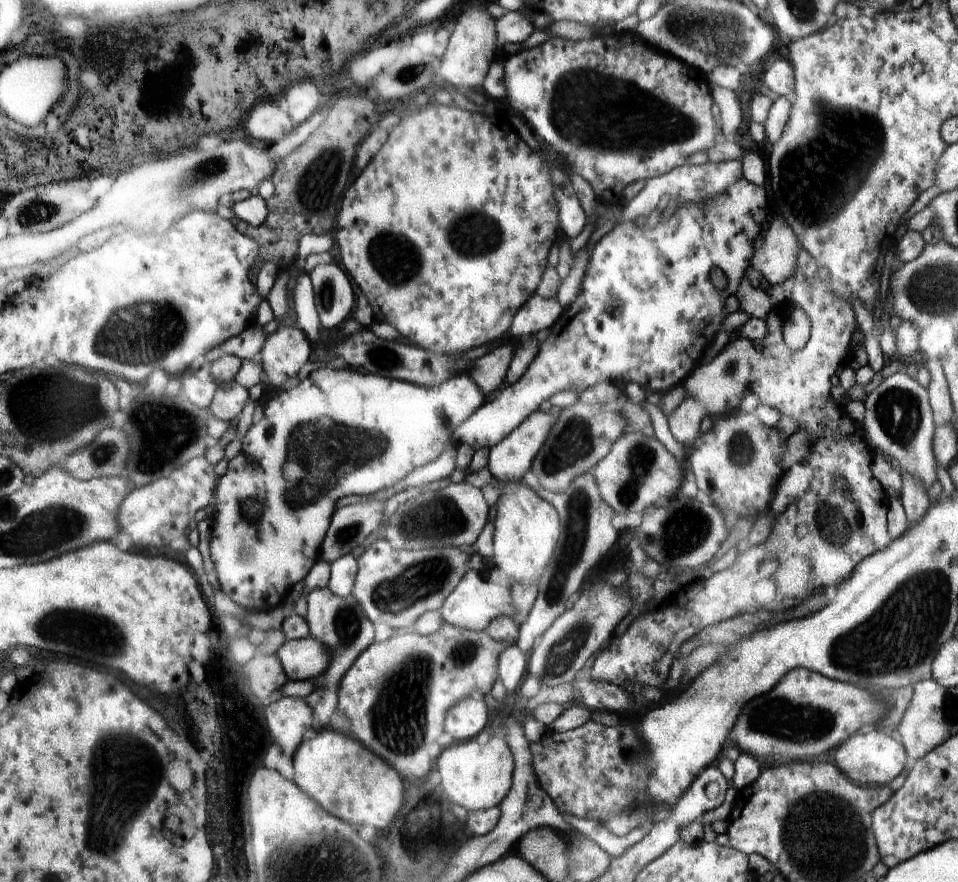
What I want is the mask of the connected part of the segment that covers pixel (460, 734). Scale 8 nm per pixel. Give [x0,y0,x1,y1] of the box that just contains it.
[445,692,490,742]

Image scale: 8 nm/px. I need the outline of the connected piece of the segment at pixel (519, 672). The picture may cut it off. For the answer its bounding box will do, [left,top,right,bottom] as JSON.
[499,644,527,694]

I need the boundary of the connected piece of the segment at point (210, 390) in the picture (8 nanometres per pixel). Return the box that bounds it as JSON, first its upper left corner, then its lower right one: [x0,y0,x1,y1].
[181,367,219,408]

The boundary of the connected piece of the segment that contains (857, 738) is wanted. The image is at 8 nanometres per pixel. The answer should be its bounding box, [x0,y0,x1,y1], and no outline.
[832,728,909,787]

